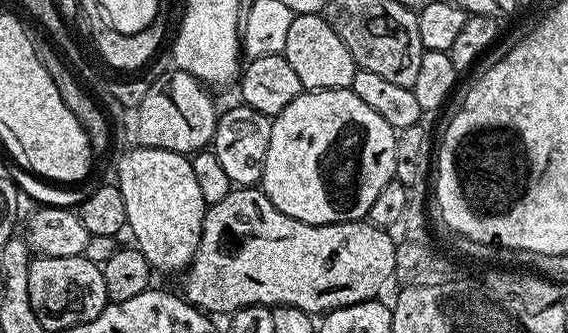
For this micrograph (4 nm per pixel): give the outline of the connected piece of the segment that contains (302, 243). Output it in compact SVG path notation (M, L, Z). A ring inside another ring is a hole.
M258 186L240 187L233 189L229 193L229 197L225 197L225 201L217 201L210 204L203 218L203 228L201 229L201 241L197 245L197 253L193 257L193 261L187 267L185 274L182 276L183 288L182 294L188 303L192 303L194 307L199 308L204 313L210 313L212 316L222 317L230 316L236 311L245 309L246 307L296 307L312 317L322 316L328 311L344 307L345 305L357 305L366 299L374 299L378 293L381 284L384 283L385 277L396 274L397 271L397 243L393 238L392 232L380 227L374 227L372 223L368 223L361 219L353 221L345 221L344 223L326 223L325 225L313 225L305 221L297 221L293 217L289 217L285 213L281 213L281 209L277 209L273 205L273 201L269 201L269 197Z

